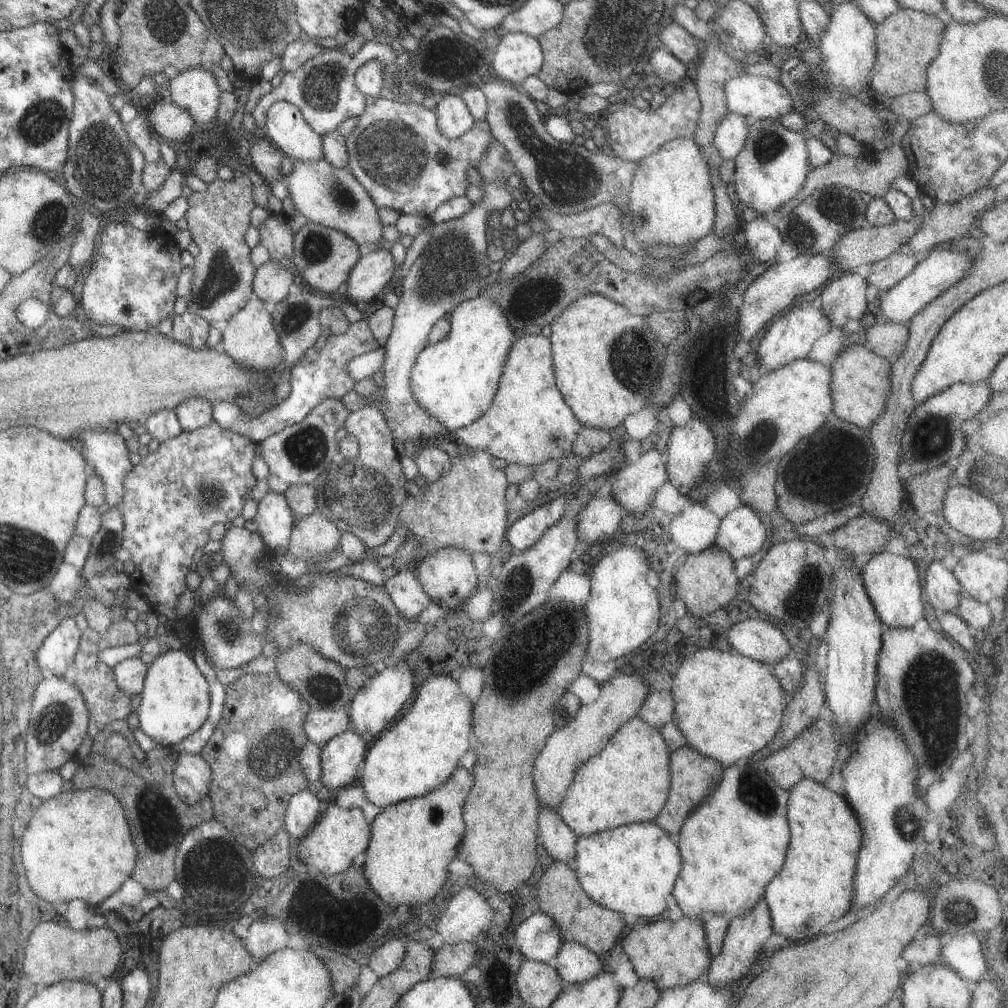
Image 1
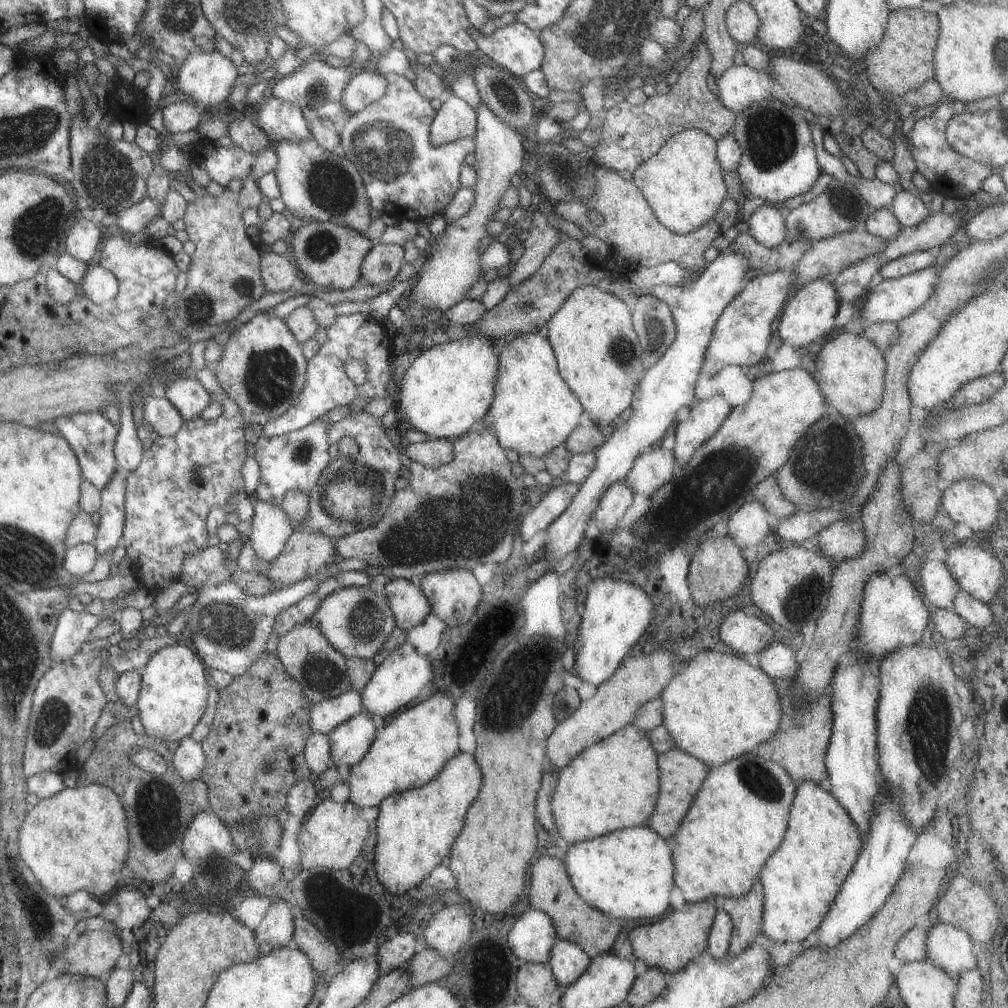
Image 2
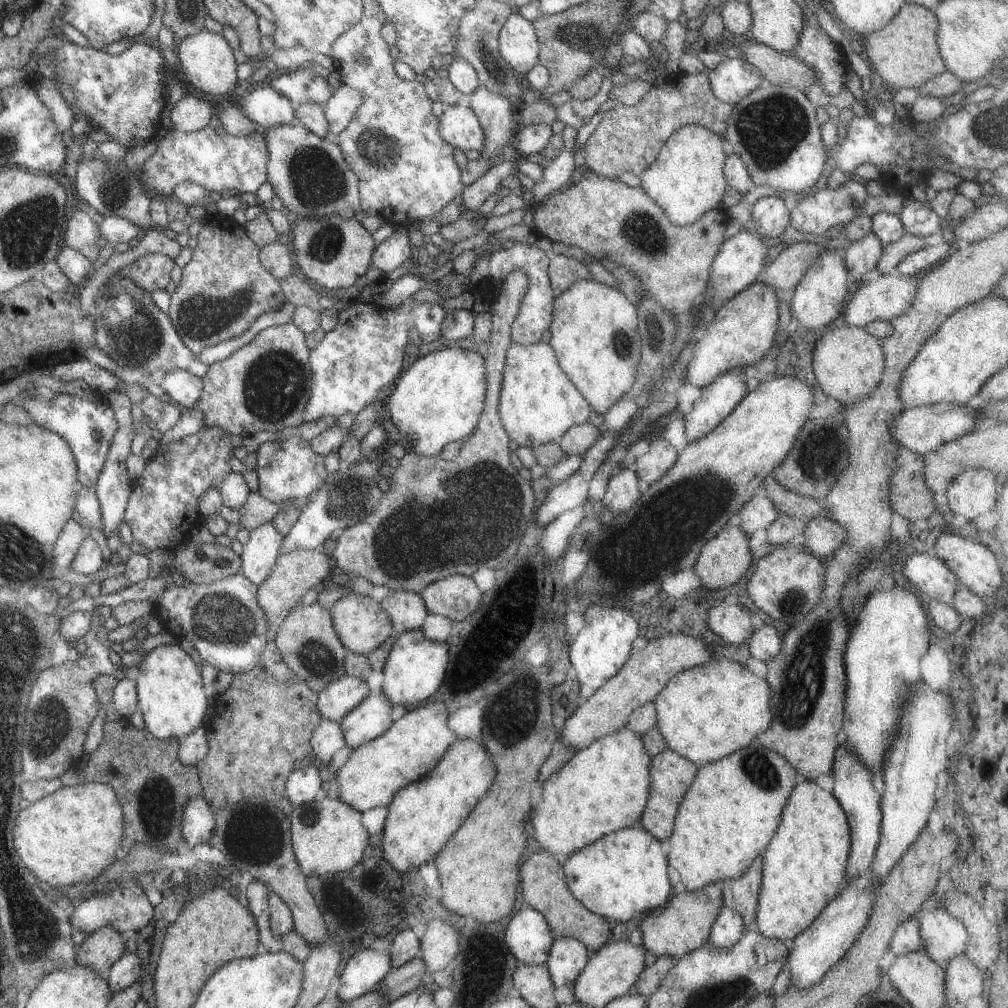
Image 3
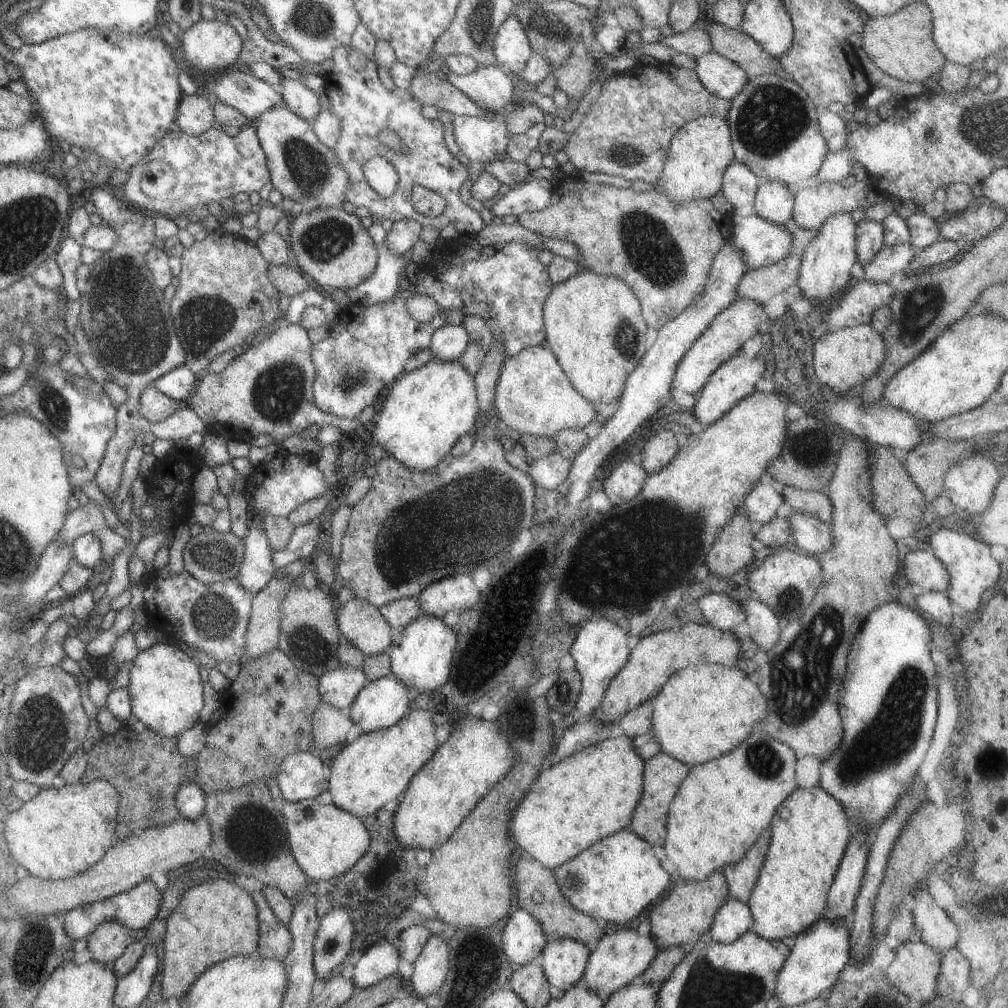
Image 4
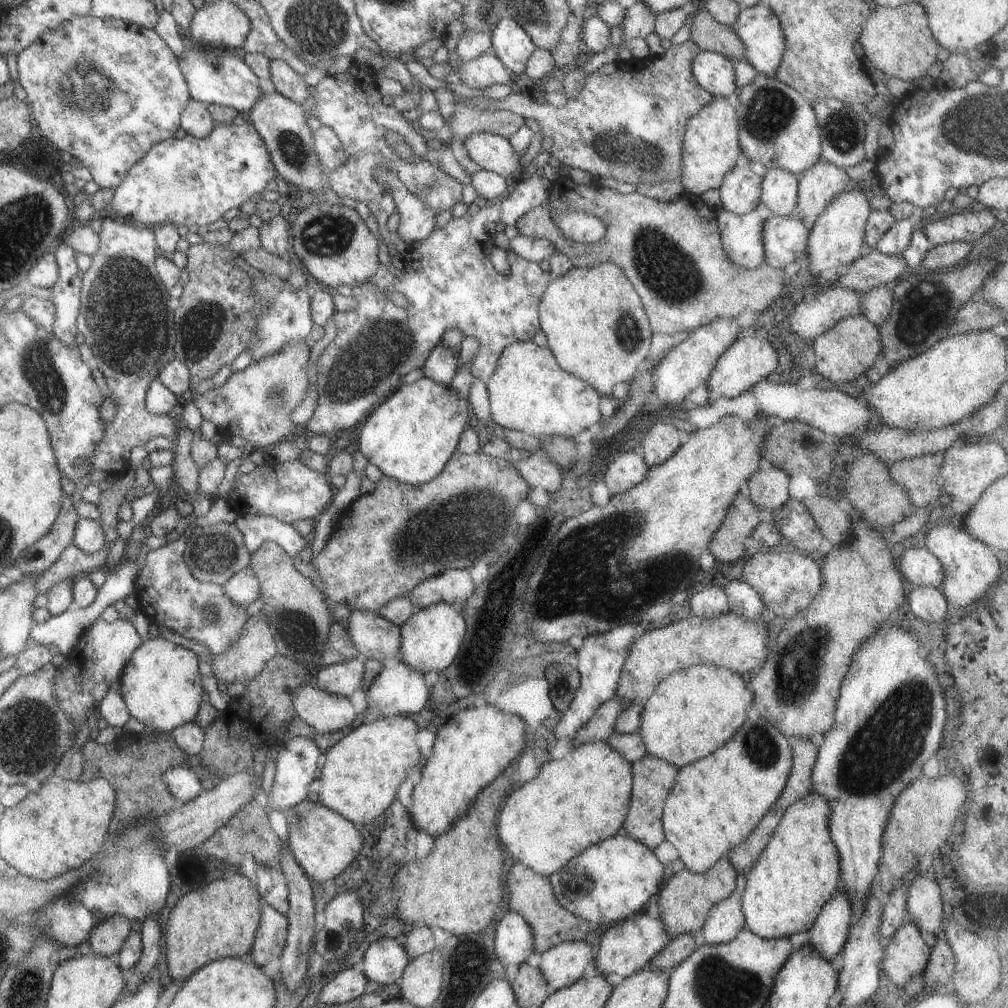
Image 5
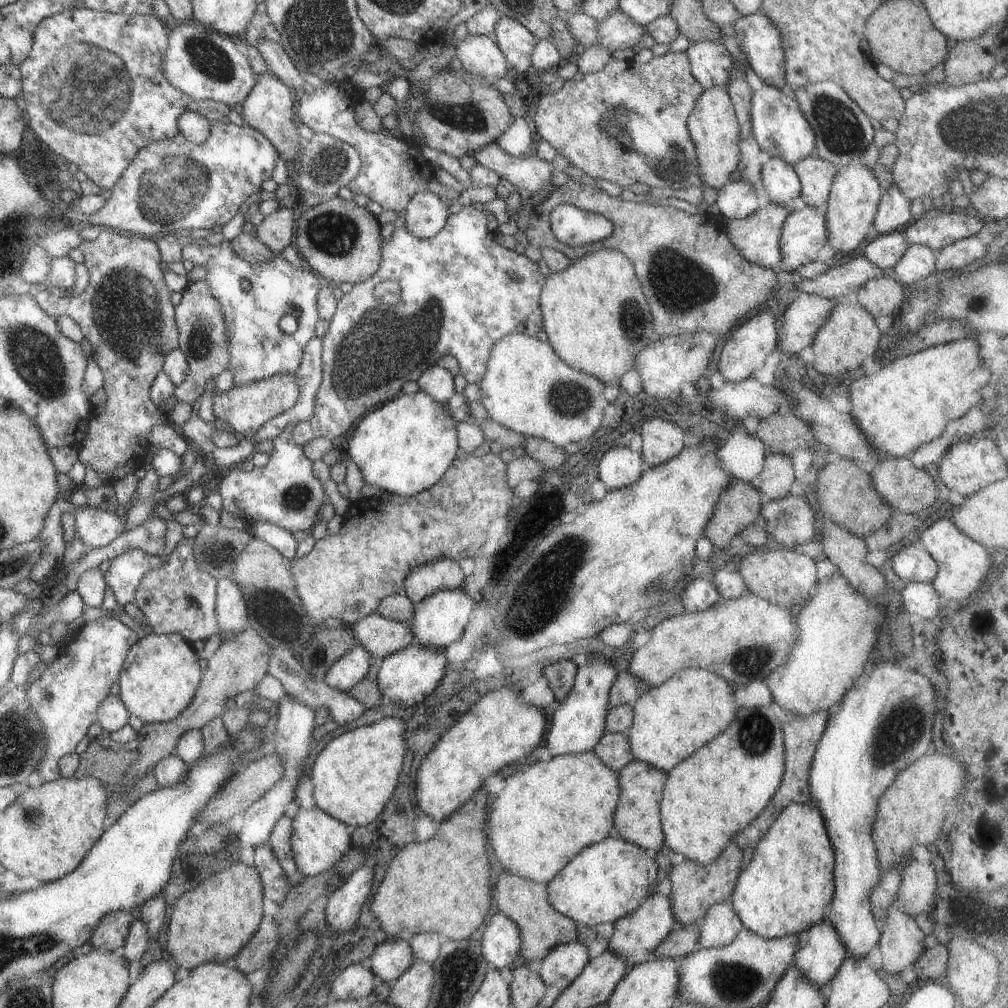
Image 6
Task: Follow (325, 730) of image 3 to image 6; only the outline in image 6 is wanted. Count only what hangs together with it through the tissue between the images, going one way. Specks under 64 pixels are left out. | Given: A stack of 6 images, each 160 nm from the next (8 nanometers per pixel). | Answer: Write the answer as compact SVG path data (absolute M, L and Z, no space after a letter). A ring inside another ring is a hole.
M279 646L271 647L269 652L269 659L267 662L267 673L276 678L283 687L283 692L293 698L297 698L299 702L303 702L305 706L309 706L311 710L315 711L316 708L327 708L329 716L332 720L335 720L337 724L349 723L352 720L359 718L359 716L365 711L365 708L361 704L347 696L344 692L334 690L329 686L326 686L324 682L317 681L311 678L305 670L300 666L297 656L293 655L287 648Z

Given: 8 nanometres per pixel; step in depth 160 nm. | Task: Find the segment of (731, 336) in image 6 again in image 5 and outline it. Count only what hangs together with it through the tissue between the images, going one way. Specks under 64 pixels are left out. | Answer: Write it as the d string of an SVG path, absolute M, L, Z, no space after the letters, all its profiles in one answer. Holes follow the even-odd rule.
M739 334L735 342L728 348L725 348L723 354L715 362L707 382L708 404L721 398L734 398L743 392L749 391L749 388L756 384L760 379L766 379L771 375L778 365L778 357L775 349L765 338L757 339L752 335L743 336Z

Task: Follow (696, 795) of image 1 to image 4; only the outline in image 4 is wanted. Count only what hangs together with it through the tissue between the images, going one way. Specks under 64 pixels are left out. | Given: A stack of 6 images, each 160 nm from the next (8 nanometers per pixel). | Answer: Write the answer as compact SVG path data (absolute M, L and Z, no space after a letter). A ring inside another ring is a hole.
M651 728L643 734L634 736L631 742L635 752L644 760L644 769L642 770L641 796L627 829L647 841L647 844L661 846L664 842L664 824L669 803L673 800L681 781L689 774L690 767L660 750Z

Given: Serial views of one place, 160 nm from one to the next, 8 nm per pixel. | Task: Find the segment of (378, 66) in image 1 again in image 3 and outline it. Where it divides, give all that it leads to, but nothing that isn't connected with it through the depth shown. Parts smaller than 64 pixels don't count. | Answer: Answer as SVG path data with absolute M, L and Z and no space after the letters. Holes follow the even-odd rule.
M339 85L322 106L325 120L328 124L328 136L331 143L335 143L336 136L347 126L355 111L361 106L364 96L361 91L347 85Z

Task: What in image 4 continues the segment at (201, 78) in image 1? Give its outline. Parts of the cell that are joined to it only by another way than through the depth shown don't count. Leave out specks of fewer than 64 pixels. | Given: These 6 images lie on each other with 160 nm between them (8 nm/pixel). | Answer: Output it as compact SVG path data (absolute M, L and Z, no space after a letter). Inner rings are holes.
M201 18L181 34L179 44L183 60L207 76L235 67L242 42L229 23Z

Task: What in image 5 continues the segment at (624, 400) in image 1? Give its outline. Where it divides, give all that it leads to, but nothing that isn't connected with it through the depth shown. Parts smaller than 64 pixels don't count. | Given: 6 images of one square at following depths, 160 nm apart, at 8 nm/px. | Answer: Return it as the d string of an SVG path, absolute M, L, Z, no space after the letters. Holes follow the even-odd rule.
M608 261L572 267L562 276L551 277L540 297L538 324L559 368L587 382L601 397L612 395L613 388L635 372L654 336L631 282Z

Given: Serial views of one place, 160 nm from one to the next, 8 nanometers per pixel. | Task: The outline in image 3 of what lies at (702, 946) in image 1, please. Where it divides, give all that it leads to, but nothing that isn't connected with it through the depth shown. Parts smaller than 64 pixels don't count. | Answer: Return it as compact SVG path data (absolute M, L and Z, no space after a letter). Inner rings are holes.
M716 883L708 884L698 891L672 893L657 914L649 914L638 924L641 946L656 958L671 957L676 960L706 941L712 922L722 906L722 890Z

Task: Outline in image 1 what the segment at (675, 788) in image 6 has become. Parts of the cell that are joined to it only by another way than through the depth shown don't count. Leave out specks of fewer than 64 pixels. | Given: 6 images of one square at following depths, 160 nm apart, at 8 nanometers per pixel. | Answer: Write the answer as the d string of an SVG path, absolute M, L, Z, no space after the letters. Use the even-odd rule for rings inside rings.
M751 757L739 759L737 762L730 764L723 772L722 778L716 784L715 790L701 804L695 807L689 816L683 821L679 832L673 837L678 846L678 851L681 859L681 868L678 874L678 879L674 882L672 888L673 900L679 907L679 910L688 917L707 917L710 915L725 915L731 920L733 917L740 917L750 911L758 900L762 898L763 891L772 877L779 872L783 864L787 847L789 844L790 834L788 833L788 822L786 819L786 800L788 791L779 788L774 780L765 772L761 761L754 761Z

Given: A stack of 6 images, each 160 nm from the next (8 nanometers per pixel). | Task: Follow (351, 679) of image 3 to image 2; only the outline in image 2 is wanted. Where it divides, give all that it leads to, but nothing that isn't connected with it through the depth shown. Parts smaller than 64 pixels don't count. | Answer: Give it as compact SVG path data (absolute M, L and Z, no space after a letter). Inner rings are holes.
M345 690L339 696L323 698L315 702L308 712L312 732L329 735L339 724L361 711L361 694L357 690Z

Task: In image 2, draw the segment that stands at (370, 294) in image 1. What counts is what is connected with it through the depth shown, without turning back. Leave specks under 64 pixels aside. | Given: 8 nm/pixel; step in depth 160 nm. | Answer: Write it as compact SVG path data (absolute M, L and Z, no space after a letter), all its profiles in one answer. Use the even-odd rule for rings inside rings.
M397 244L373 245L359 266L359 281L365 282L364 286L388 283L404 264L403 257L404 250Z

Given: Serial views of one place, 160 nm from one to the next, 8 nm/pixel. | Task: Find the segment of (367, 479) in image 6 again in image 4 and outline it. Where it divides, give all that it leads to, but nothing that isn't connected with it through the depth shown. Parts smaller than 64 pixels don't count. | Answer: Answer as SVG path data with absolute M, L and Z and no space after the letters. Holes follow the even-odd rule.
M444 323L431 337L431 360L403 372L384 391L377 402L377 418L371 444L378 444L387 456L414 471L433 468L453 443L478 427L481 414L476 401L473 377L457 362L469 342L462 325Z

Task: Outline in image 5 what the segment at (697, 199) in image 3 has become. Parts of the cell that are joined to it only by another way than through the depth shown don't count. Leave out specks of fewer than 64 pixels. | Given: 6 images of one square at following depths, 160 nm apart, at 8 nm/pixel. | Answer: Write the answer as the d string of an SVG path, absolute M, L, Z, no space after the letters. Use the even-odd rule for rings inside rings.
M714 97L687 120L681 150L681 186L685 194L701 195L710 189L719 189L723 178L742 160L737 141L735 108L725 97Z

